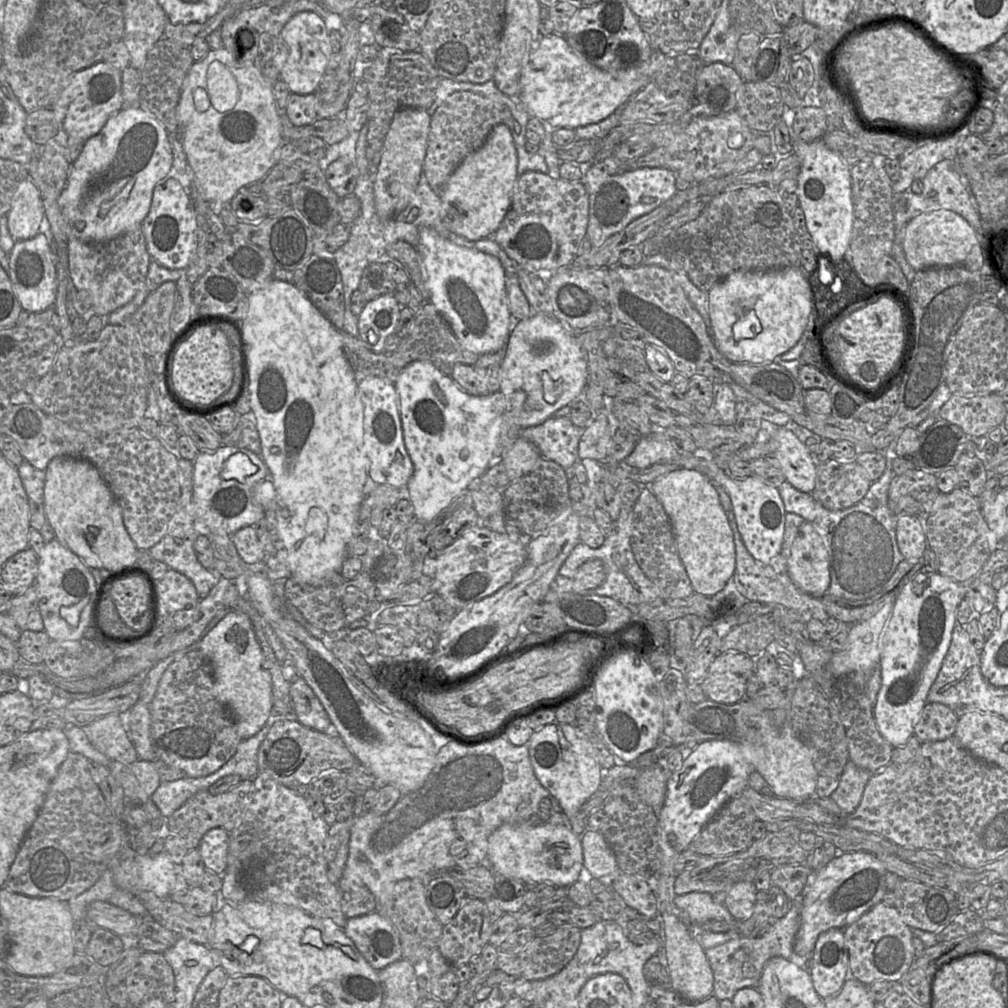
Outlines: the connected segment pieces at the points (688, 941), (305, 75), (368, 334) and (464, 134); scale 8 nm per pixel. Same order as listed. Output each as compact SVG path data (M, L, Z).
M662 914L664 921L664 948L671 989L687 1002L699 1002L713 992L713 973L703 949L688 932L677 914Z
M302 11L294 15L279 36L279 50L275 64L284 81L294 94L314 94L325 75L331 54L329 31L325 20L315 12Z
M393 294L368 301L358 316L359 338L373 352L384 352L386 338L395 332L402 306Z
M471 91L452 93L431 115L423 164L423 174L430 187L440 194L456 167L465 157L483 145L499 123L499 111L488 98Z

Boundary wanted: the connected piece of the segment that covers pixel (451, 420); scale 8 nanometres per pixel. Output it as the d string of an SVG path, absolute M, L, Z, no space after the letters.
M417 360L406 366L394 381L398 395L398 405L403 429L403 439L407 452L413 462L414 471L406 485L406 497L411 501L414 507L415 519L420 522L430 522L444 512L452 501L463 491L468 489L472 482L476 482L487 469L496 461L496 450L499 447L499 439L503 427L503 418L505 410L505 397L501 391L489 393L484 396L473 396L461 389L451 378L450 375L443 373L432 362Z

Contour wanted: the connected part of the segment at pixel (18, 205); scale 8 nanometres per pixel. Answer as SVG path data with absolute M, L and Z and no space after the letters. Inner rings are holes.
M29 178L17 187L8 212L8 229L15 241L27 240L40 232L45 215L43 202L36 184Z

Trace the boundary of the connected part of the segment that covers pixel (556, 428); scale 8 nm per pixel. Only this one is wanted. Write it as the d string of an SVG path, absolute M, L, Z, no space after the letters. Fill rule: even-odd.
M564 416L551 417L539 425L523 428L519 436L533 443L544 459L556 462L566 471L579 461L582 432L583 429Z

